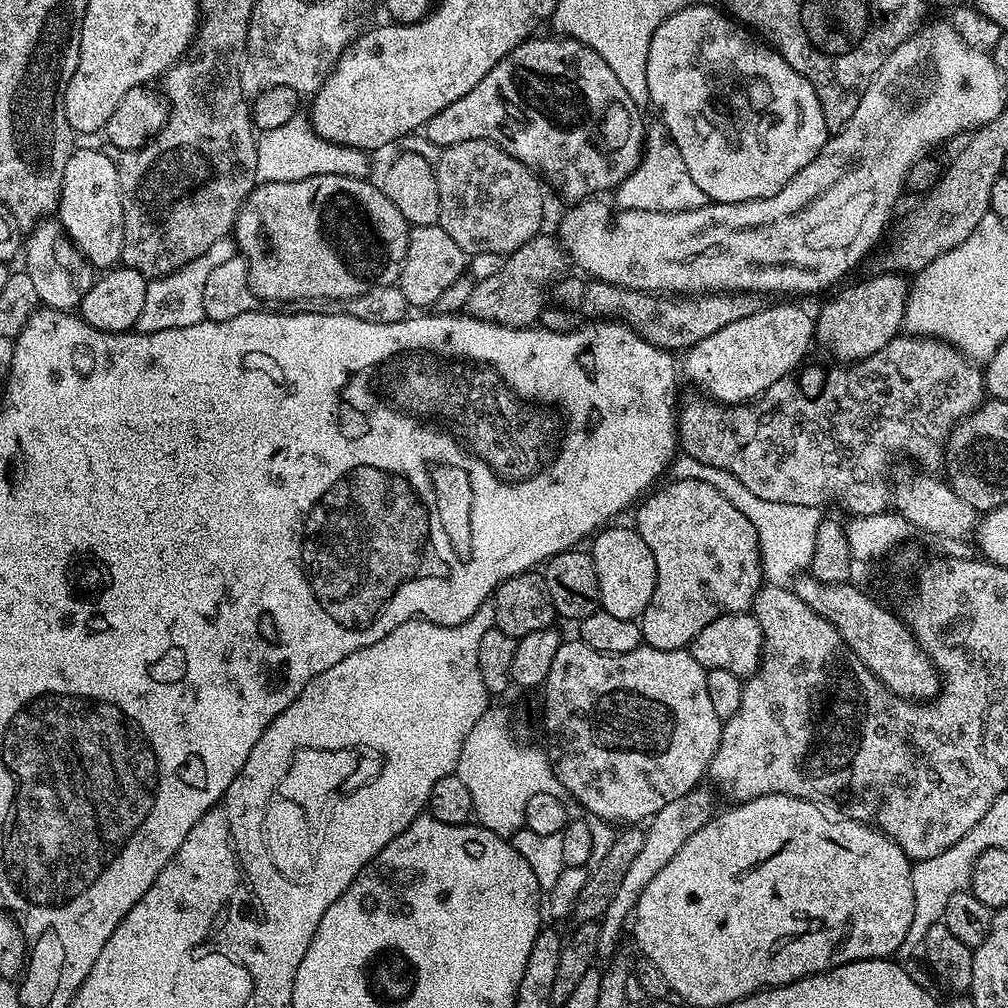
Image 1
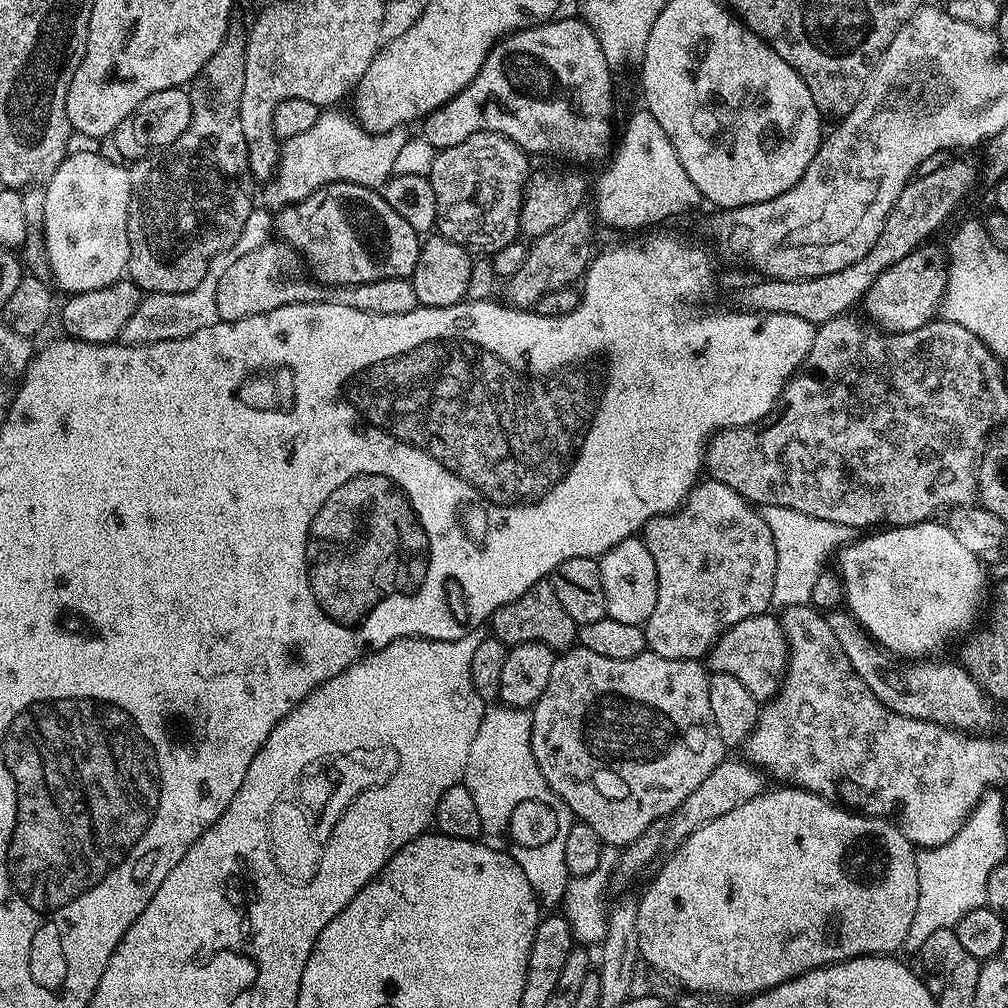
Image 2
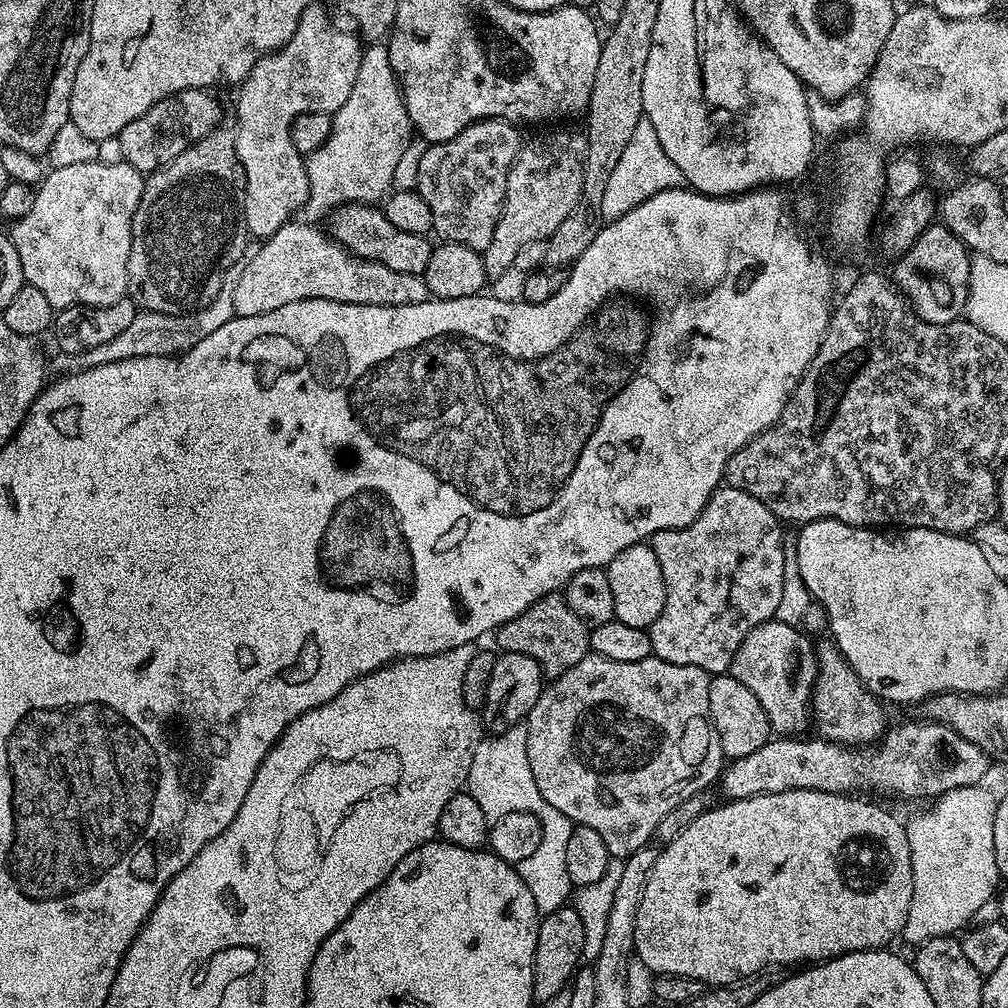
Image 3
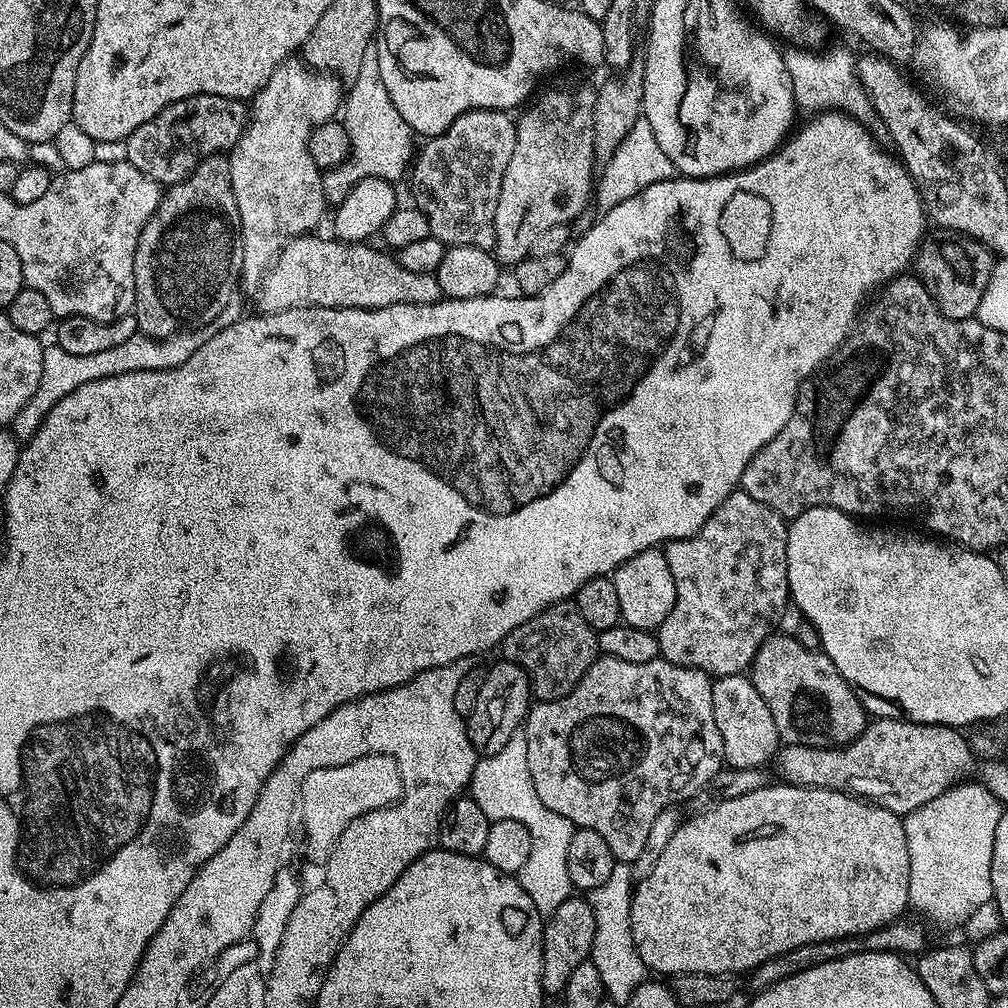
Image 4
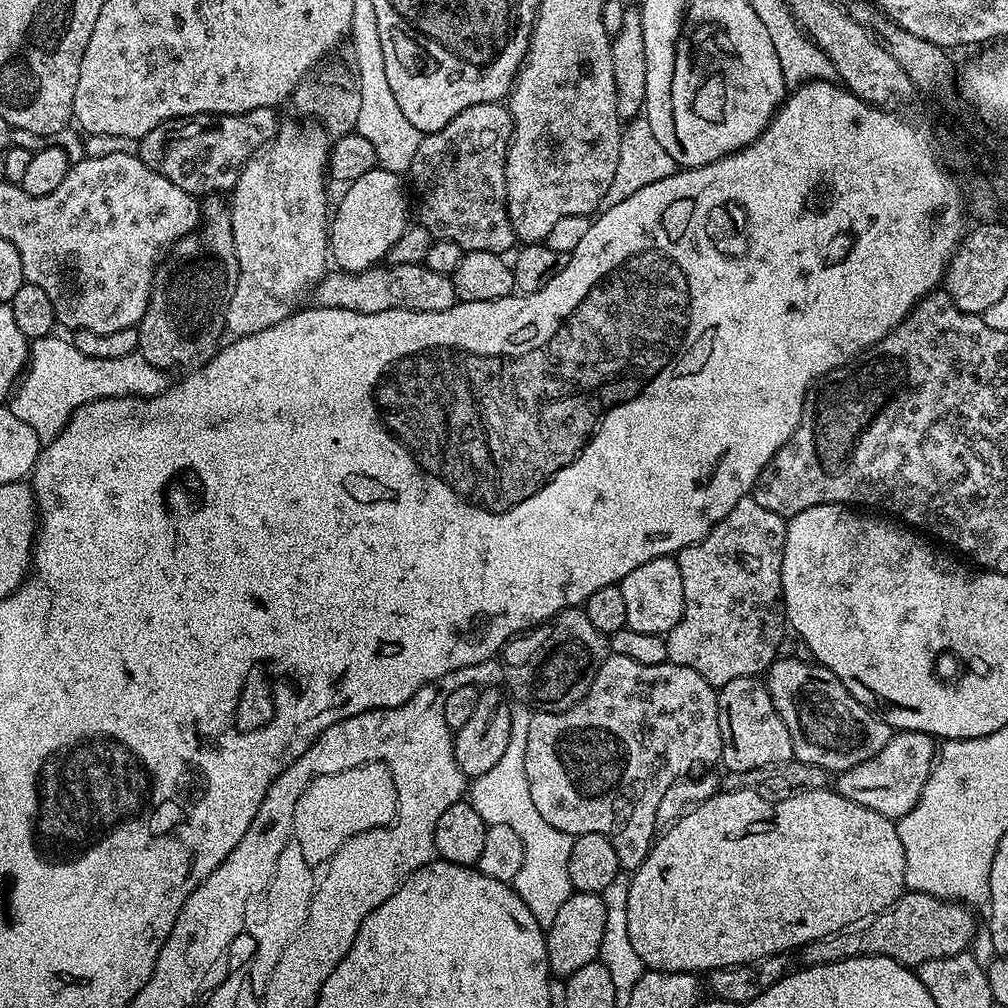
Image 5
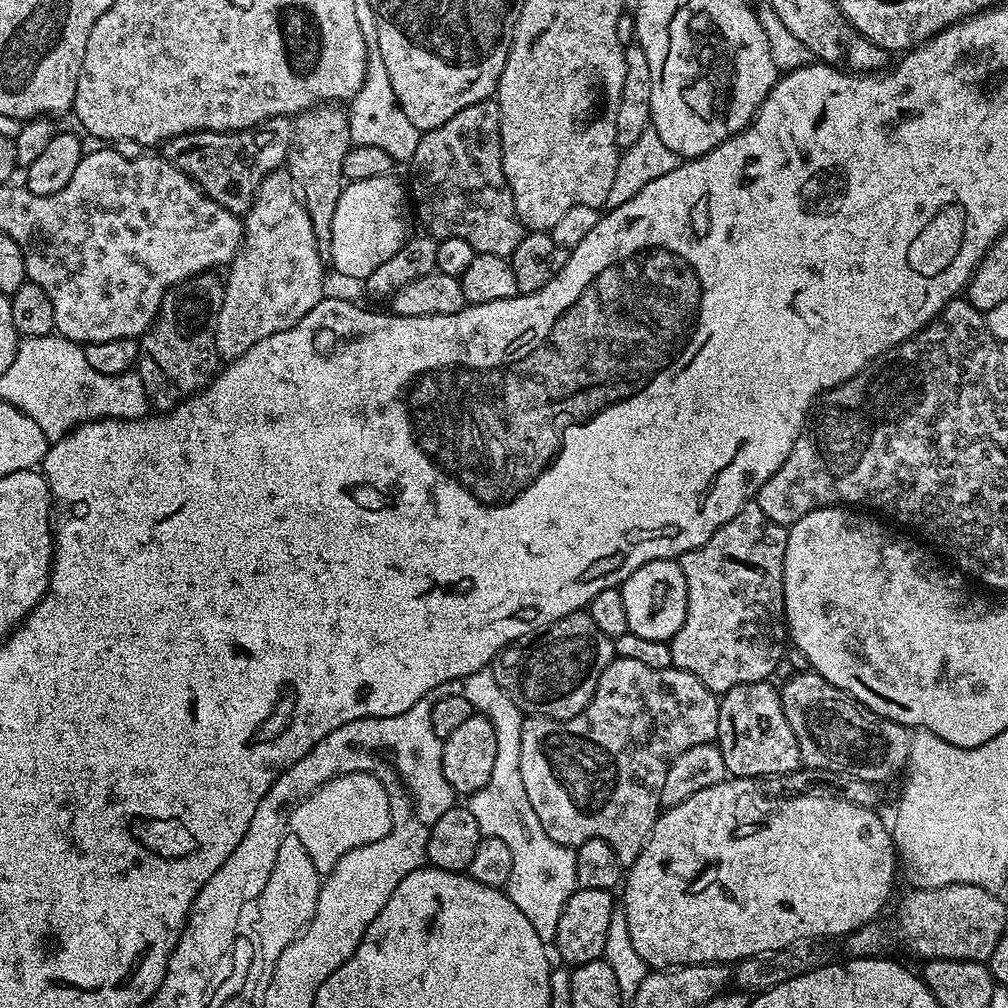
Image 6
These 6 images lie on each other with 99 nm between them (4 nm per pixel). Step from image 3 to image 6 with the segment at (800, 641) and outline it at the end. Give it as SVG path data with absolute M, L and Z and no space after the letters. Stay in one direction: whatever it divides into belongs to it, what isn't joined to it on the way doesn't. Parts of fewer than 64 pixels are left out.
M798 672L789 677L778 691L786 722L790 722L794 738L798 738L800 758L807 767L838 770L881 782L907 765L912 738L903 724L865 711L848 693L838 690L838 686L826 682L816 672Z

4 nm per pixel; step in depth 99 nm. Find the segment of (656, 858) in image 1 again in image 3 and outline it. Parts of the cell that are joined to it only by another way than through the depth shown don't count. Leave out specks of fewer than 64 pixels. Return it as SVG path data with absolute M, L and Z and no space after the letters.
M919 722L920 724L900 724L897 728L889 727L884 735L880 737L875 746L849 746L846 744L833 744L831 740L823 738L815 738L816 740L800 740L804 738L769 738L759 750L754 750L754 754L746 754L746 758L738 758L737 760L728 760L724 765L724 771L721 772L718 781L718 789L725 801L741 800L742 798L754 798L755 796L765 796L766 794L782 794L790 790L818 790L819 792L839 792L841 794L859 793L859 788L864 792L885 792L888 796L905 796L908 800L916 800L919 796L929 796L935 798L944 795L950 790L958 790L959 788L975 788L983 785L984 775L988 772L988 764L990 758L978 746L974 746L974 742L966 742L966 738L962 738L962 734L958 734L954 730L950 730L950 726L945 724L934 724L931 722Z

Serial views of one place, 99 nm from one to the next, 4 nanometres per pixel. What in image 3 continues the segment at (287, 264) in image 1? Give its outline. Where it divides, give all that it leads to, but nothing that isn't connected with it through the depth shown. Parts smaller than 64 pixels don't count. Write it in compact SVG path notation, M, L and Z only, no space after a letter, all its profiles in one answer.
M346 203L330 212L332 221L326 224L332 239L337 240L347 252L361 256L363 260L377 260L382 266L390 266L390 270L402 270L405 274L423 276L426 262L430 262L430 254L434 247L431 239L414 234L406 234L406 230L398 230L390 218L379 207L371 203Z

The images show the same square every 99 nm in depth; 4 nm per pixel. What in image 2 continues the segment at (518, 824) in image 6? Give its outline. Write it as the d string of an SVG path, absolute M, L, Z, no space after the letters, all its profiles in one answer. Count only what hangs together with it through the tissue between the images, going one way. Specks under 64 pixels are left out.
M492 706L485 711L484 721L474 734L474 743L470 745L470 758L466 758L464 785L472 784L470 792L476 792L476 784L480 784L480 812L484 812L484 780L520 780L520 796L531 796L533 800L546 802L556 815L557 832L545 845L528 847L513 845L510 854L526 874L541 905L559 905L563 899L571 876L566 870L565 834L574 823L572 812L554 794L548 795L550 786L546 778L538 770L538 762L532 753L532 713L527 708L510 708Z

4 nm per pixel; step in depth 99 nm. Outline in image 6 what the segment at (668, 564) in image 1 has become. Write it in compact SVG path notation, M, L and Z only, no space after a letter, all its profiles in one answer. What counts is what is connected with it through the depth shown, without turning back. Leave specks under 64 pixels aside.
M749 502L742 511L734 514L734 518L730 518L730 522L726 522L726 526L719 528L705 544L689 552L684 552L678 557L680 569L686 578L686 618L678 630L678 634L674 634L670 641L672 646L672 662L675 667L681 668L683 672L694 674L694 678L698 678L698 682L702 682L702 686L706 686L712 692L723 694L739 684L753 684L759 680L767 681L769 679L768 675L776 667L781 667L786 651L784 555L786 554L787 541L788 528L778 522L770 522L770 518L766 518L766 514L762 514L762 510L755 502Z

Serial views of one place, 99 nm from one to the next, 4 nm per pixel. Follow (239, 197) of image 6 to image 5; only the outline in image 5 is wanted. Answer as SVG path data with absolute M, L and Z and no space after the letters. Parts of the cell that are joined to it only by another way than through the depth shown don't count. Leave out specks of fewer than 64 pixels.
M259 108L229 116L205 114L169 120L140 137L138 155L150 170L162 174L174 186L182 186L191 196L228 194L250 157L276 137L276 114L276 108Z

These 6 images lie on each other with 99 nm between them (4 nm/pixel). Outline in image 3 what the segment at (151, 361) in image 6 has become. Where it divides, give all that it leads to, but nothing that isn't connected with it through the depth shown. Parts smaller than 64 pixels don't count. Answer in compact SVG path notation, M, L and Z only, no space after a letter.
M221 126L145 179L144 193L132 219L128 296L137 309L171 316L204 308L220 293L220 285L227 277L224 275L245 259L244 247L248 240L250 233L244 217L244 171L236 153L236 133L231 127Z

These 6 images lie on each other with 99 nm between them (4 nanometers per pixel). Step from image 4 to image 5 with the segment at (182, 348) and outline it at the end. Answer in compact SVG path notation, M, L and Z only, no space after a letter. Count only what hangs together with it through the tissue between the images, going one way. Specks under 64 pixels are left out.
M53 334L31 341L30 359L11 393L10 407L14 415L22 418L22 422L26 422L26 426L30 426L34 434L38 434L41 445L46 445L54 442L54 438L58 438L60 431L68 425L68 419L82 406L95 400L115 396L143 396L145 398L157 396L170 387L168 376L169 373L165 369L150 366L150 362L146 362L146 358L138 354L122 358L86 358L82 350L73 346L71 339L64 337L63 340L59 334Z

